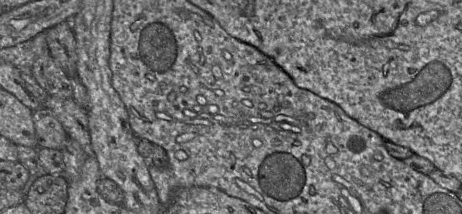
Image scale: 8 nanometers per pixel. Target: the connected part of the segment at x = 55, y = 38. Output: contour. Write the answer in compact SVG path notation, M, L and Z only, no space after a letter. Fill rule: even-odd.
M64 21L42 33L46 34L48 49L53 60L69 78L76 76L77 53L72 23Z

